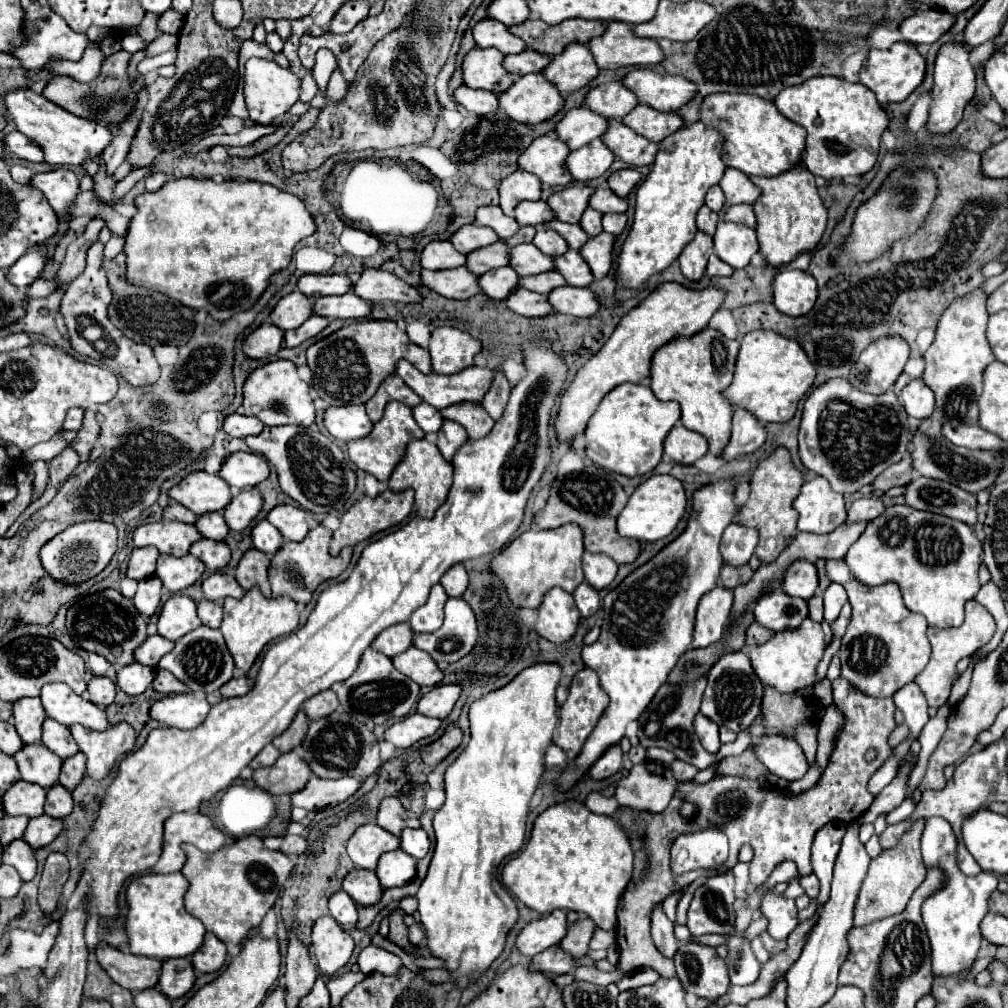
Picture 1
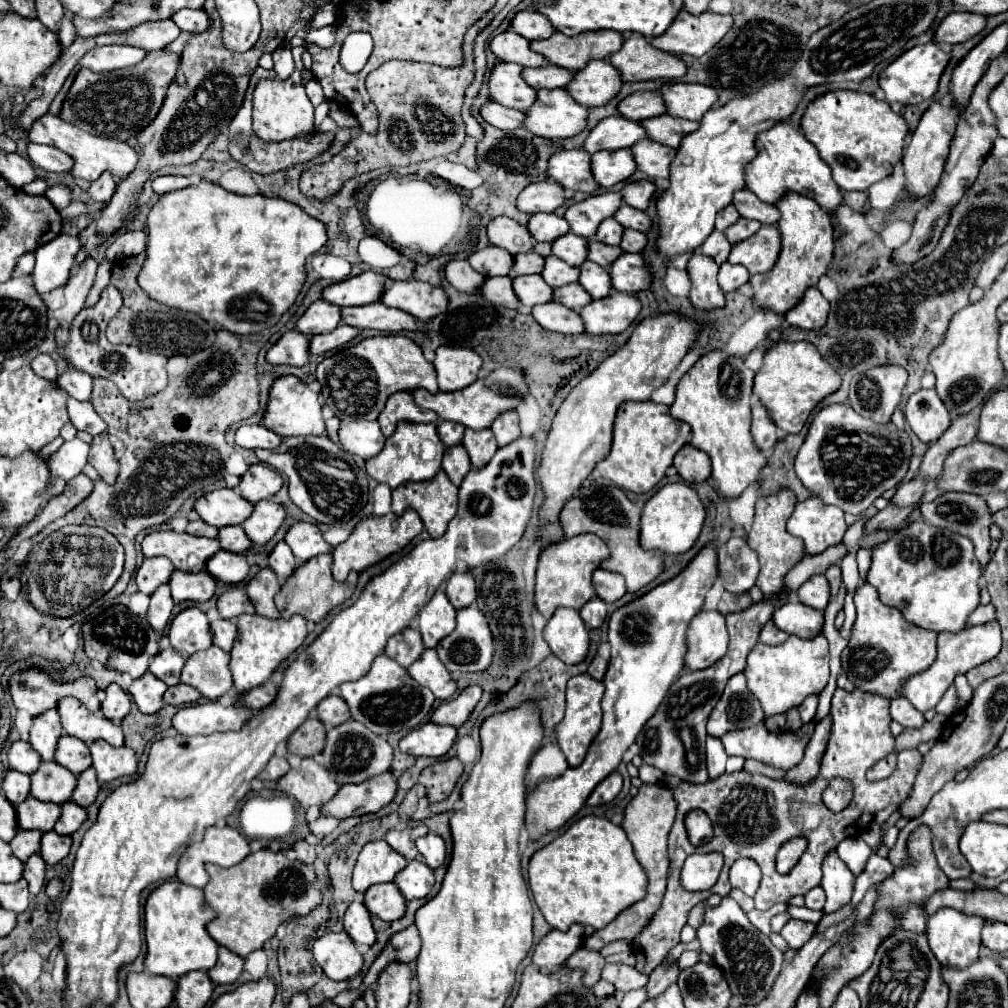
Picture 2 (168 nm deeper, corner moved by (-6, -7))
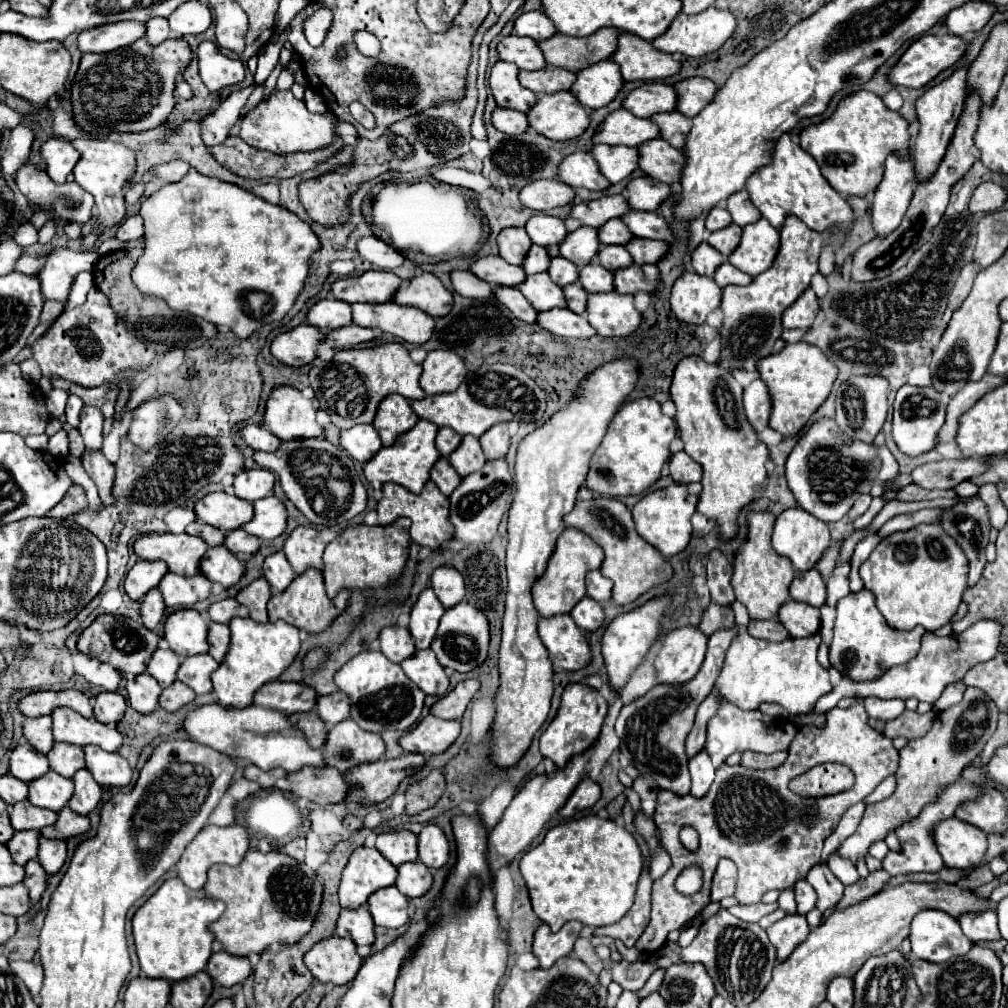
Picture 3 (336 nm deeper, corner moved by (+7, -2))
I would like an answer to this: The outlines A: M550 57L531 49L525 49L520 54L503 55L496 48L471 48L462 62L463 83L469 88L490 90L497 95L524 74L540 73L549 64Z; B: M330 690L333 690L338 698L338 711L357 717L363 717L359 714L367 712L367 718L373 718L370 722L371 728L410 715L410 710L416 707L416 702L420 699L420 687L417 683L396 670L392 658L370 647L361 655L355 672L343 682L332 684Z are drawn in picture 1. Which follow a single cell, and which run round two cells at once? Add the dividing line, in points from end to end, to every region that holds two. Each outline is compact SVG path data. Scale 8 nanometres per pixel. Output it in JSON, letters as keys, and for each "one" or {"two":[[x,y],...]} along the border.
{"A":{"two":[[504,55],[501,60],[501,66],[515,77]]},"B":"one"}

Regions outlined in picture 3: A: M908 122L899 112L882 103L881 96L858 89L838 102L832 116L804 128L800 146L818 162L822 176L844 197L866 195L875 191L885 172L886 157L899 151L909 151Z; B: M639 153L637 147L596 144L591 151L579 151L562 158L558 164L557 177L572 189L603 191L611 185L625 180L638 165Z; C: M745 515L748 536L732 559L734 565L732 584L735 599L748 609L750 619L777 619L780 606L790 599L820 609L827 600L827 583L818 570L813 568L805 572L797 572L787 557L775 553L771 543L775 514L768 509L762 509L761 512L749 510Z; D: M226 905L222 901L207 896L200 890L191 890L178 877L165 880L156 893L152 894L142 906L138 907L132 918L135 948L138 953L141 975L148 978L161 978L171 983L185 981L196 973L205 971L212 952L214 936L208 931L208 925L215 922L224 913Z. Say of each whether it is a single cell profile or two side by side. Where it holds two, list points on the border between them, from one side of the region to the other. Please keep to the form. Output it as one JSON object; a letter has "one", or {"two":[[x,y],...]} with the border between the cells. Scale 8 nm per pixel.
{"A":"one","B":{"two":[[589,151],[597,163],[598,171],[611,184]]},"C":{"two":[[798,572],[789,583],[788,592],[791,598]]},"D":"one"}

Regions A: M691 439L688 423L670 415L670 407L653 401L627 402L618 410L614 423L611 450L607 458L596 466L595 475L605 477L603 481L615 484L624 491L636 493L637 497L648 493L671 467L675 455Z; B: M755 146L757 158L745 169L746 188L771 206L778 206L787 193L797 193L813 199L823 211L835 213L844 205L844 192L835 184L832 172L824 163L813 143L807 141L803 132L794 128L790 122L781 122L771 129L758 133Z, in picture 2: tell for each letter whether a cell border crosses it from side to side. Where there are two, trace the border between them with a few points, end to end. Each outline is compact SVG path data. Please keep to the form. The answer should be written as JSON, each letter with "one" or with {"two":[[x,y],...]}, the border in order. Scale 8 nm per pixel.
{"A":"one","B":"one"}

